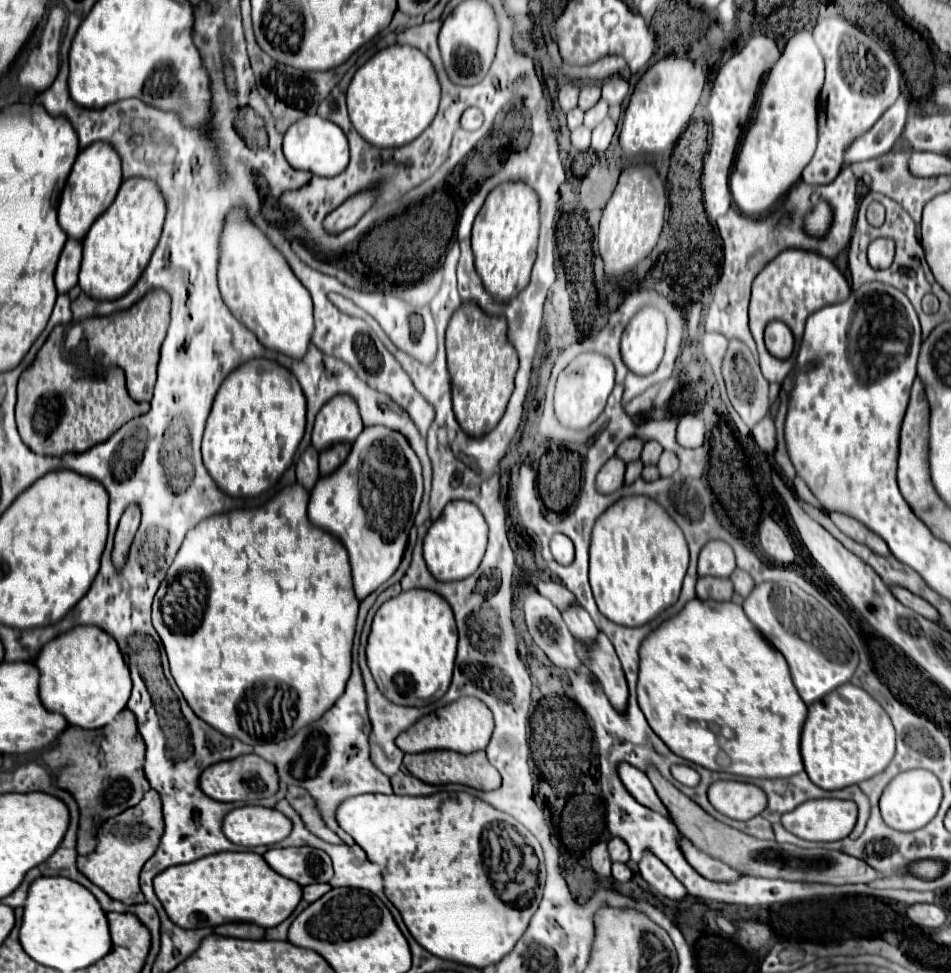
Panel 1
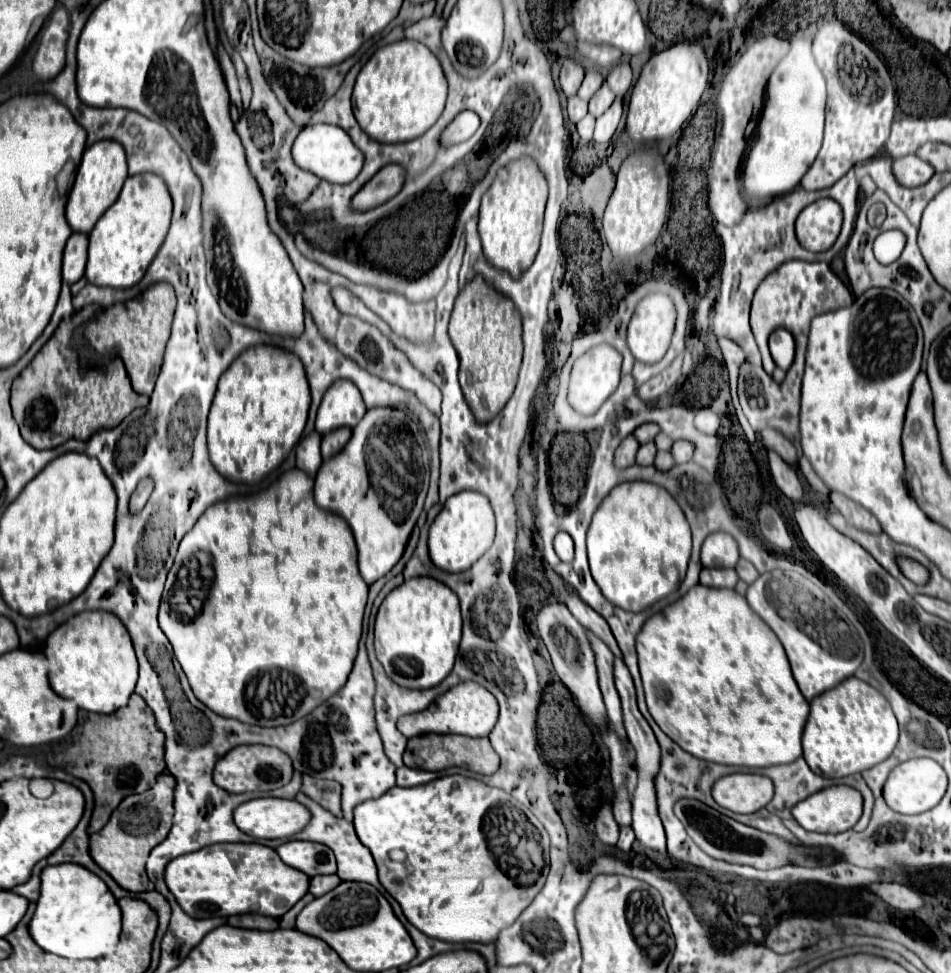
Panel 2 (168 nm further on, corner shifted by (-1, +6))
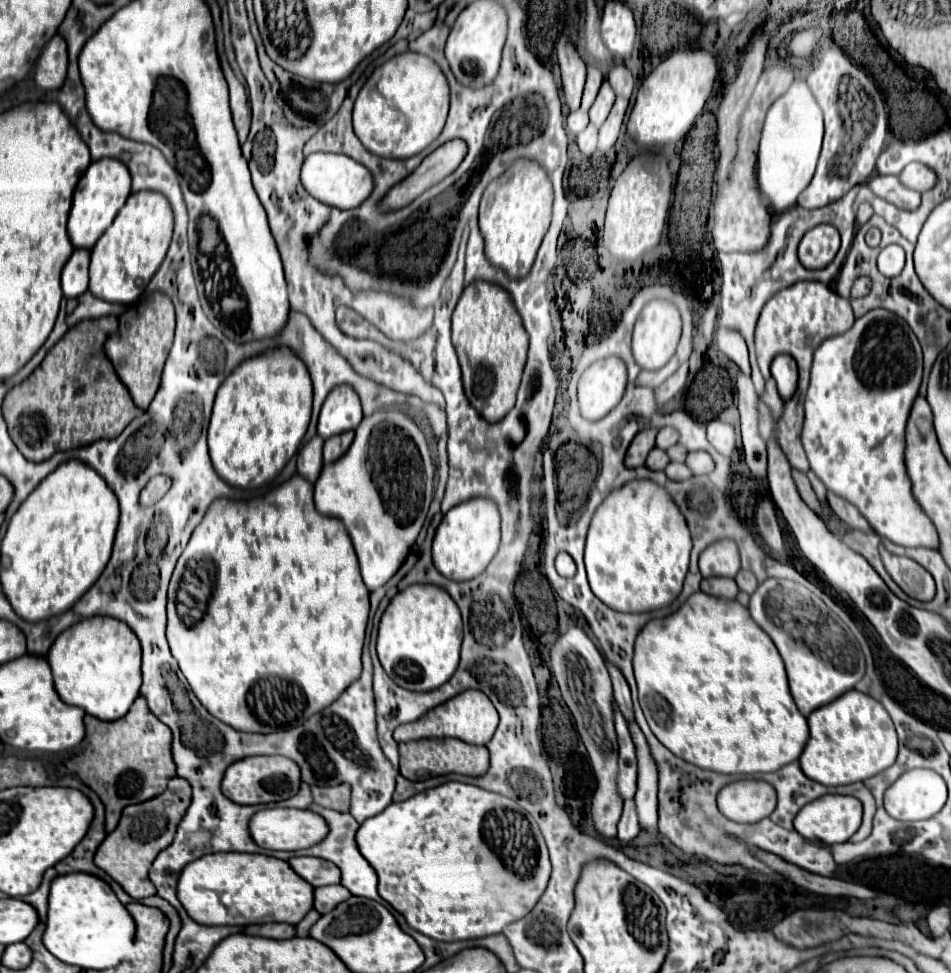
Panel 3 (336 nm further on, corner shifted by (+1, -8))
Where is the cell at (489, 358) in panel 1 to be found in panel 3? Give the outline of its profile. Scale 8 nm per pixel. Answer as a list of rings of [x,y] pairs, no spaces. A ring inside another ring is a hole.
[[[470,283],[452,315],[452,343],[462,367],[464,393],[470,405],[488,421],[498,423],[516,403],[528,351],[528,333],[510,295],[492,283]]]

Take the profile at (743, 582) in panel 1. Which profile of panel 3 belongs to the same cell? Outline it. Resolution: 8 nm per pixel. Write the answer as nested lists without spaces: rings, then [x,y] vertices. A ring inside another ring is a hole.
[[[738,571],[738,575],[734,579],[736,579],[738,589],[744,591],[744,593],[748,593],[748,595],[752,595],[756,591],[756,587],[758,587],[756,577],[750,571]]]

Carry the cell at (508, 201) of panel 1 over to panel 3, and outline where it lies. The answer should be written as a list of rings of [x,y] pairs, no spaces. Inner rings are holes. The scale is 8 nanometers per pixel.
[[[528,159],[514,161],[504,175],[494,179],[480,203],[480,233],[484,237],[486,259],[502,269],[510,279],[526,277],[534,265],[536,251],[548,231],[552,215],[552,183],[546,171]]]

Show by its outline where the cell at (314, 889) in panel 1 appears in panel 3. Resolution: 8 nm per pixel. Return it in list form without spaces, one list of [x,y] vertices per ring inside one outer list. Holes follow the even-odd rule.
[[[342,885],[318,887],[318,889],[314,889],[314,909],[324,915],[324,913],[332,911],[332,907],[336,907],[338,903],[346,901],[346,897],[350,897],[350,891]]]

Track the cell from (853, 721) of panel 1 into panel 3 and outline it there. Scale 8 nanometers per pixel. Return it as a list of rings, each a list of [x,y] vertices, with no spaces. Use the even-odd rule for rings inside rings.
[[[856,689],[816,709],[808,717],[810,739],[800,755],[800,767],[808,779],[826,787],[866,781],[888,769],[898,755],[898,737],[886,709]]]

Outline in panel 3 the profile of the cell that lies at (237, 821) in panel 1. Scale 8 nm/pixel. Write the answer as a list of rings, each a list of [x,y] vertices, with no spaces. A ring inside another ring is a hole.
[[[274,807],[274,809],[262,809],[258,813],[252,815],[250,819],[250,837],[254,839],[254,843],[262,849],[270,849],[270,851],[298,851],[298,849],[308,849],[316,843],[320,843],[326,837],[326,821],[308,811],[308,809],[282,809],[282,807]]]

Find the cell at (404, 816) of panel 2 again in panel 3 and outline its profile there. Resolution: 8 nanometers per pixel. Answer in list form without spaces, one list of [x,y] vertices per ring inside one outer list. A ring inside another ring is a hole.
[[[448,781],[448,783],[440,785],[440,787],[422,791],[422,793],[418,793],[418,795],[414,795],[414,797],[402,801],[402,803],[390,803],[382,813],[378,813],[378,815],[366,819],[366,821],[360,825],[358,833],[356,833],[356,843],[358,843],[360,853],[366,857],[366,861],[368,861],[368,863],[374,867],[374,871],[378,873],[378,895],[380,895],[384,901],[388,901],[400,915],[404,915],[406,923],[408,923],[412,929],[416,929],[418,933],[422,933],[422,935],[426,935],[426,937],[430,937],[430,939],[446,941],[446,943],[450,943],[450,941],[482,939],[482,937],[490,937],[490,935],[502,933],[506,925],[514,923],[516,919],[526,917],[528,911],[534,909],[534,905],[538,903],[540,895],[544,893],[544,889],[546,889],[546,885],[548,885],[548,877],[550,877],[548,849],[546,849],[546,845],[540,843],[540,837],[542,837],[542,835],[538,833],[536,827],[534,827],[534,851],[532,851],[532,855],[530,855],[530,857],[534,857],[534,865],[536,865],[536,867],[534,867],[532,875],[526,877],[526,879],[520,877],[520,875],[516,875],[516,873],[512,873],[512,871],[504,865],[504,861],[496,855],[496,851],[488,845],[490,839],[486,839],[484,835],[498,835],[498,833],[500,833],[500,827],[498,827],[498,831],[496,831],[496,829],[492,827],[492,821],[508,821],[510,809],[514,809],[514,803],[512,803],[510,799],[498,795],[498,793],[490,793],[490,791],[486,791],[486,789],[480,789],[480,787],[474,787],[474,785],[466,785],[466,783],[458,783],[458,781]]]

